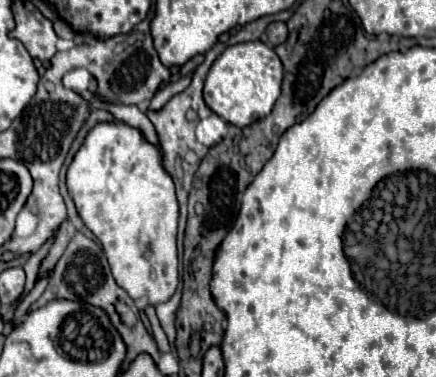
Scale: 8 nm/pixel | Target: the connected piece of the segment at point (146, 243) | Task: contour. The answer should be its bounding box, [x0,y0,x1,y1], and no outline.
[66,122,178,306]

